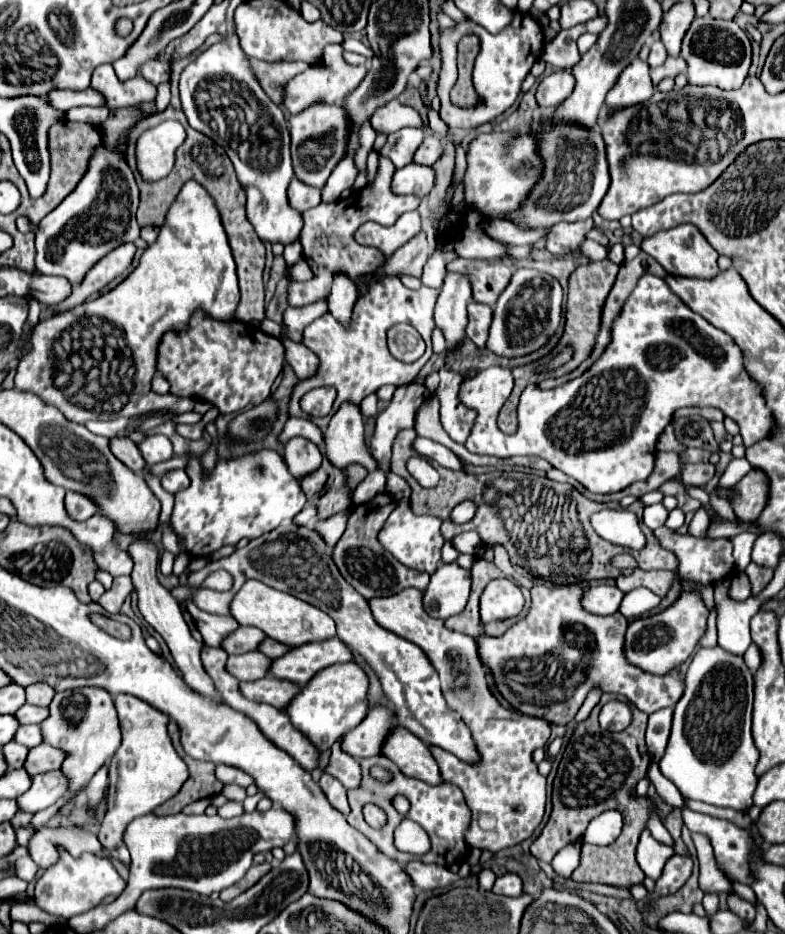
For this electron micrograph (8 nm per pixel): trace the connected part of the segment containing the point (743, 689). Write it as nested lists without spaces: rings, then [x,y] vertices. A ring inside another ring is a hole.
[[[720,646],[698,648],[684,684],[684,694],[674,708],[666,754],[658,762],[660,770],[686,798],[746,812],[758,784],[754,768],[760,758],[750,732],[752,672],[740,656],[732,656]]]

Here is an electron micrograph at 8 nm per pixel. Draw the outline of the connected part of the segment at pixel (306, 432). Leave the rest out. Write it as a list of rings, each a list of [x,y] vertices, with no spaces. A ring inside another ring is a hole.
[[[290,418],[280,434],[280,442],[286,444],[290,438],[294,436],[304,436],[308,440],[312,440],[316,446],[318,446],[318,440],[322,436],[322,430],[308,418]]]

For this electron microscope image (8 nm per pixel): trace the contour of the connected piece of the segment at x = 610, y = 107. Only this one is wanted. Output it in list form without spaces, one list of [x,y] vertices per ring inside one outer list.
[[[634,60],[624,74],[620,74],[616,86],[608,92],[606,98],[606,112],[612,114],[622,108],[636,106],[640,102],[646,102],[654,94],[654,86],[648,74],[648,64],[642,60]]]

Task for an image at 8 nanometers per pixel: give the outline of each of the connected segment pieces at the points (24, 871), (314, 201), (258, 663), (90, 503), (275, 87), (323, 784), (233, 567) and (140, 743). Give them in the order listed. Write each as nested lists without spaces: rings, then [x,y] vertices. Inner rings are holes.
[[[28,856],[26,858],[18,858],[16,860],[16,872],[24,880],[34,880],[36,874],[38,874],[38,864],[32,864]]]
[[[294,178],[288,186],[288,202],[294,210],[306,212],[306,210],[310,210],[322,202],[320,190],[312,190],[312,186],[304,186],[304,182]]]
[[[254,650],[248,654],[240,654],[240,656],[230,656],[228,658],[228,672],[240,680],[260,680],[268,676],[272,660]]]
[[[68,490],[66,492],[66,510],[68,510],[68,514],[72,518],[84,520],[84,518],[90,518],[92,514],[96,514],[100,508],[98,508],[98,504],[92,498]]]
[[[252,60],[252,68],[256,70],[256,76],[260,78],[260,84],[264,86],[266,94],[272,98],[272,102],[276,102],[284,116],[290,118],[292,114],[284,108],[284,86],[288,84],[288,80],[292,80],[296,74],[304,72],[308,68],[306,62],[256,62]]]
[[[324,774],[324,776],[320,778],[320,788],[322,788],[322,792],[326,794],[328,802],[330,802],[338,812],[342,812],[344,816],[350,812],[348,800],[346,800],[346,788],[340,784],[340,780],[336,780],[336,778],[330,776],[330,774]]]
[[[284,524],[278,526],[276,530],[270,530],[268,534],[262,534],[260,538],[254,538],[248,546],[238,548],[232,556],[220,558],[220,560],[210,560],[202,570],[196,570],[188,578],[188,588],[186,586],[176,586],[172,590],[172,596],[180,602],[186,602],[186,594],[192,596],[196,606],[210,614],[230,614],[230,602],[236,596],[236,592],[242,588],[246,580],[260,580],[270,588],[288,592],[320,610],[324,610],[338,628],[338,638],[348,644],[352,650],[356,650],[368,666],[380,676],[382,688],[386,698],[390,700],[396,722],[404,728],[408,728],[412,734],[416,734],[422,742],[432,742],[434,746],[444,746],[444,750],[456,754],[458,758],[476,758],[476,748],[472,746],[472,738],[468,734],[468,728],[460,720],[456,712],[450,712],[442,690],[440,690],[440,680],[434,670],[434,666],[428,662],[426,654],[412,642],[392,634],[390,630],[384,630],[370,612],[368,602],[348,586],[348,582],[340,576],[334,560],[332,560],[332,548],[324,542],[324,538],[306,528],[306,526],[296,526],[296,524]],[[214,570],[226,570],[234,578],[234,586],[230,592],[214,592],[204,586],[204,578],[214,572]]]
[[[130,694],[116,696],[116,710],[120,716],[122,746],[110,760],[108,812],[98,832],[98,840],[104,848],[102,852],[98,852],[98,856],[102,858],[110,858],[108,852],[114,852],[120,846],[124,826],[128,826],[132,818],[148,814],[162,802],[172,798],[180,790],[182,782],[188,778],[188,768],[170,742],[166,730],[170,718],[164,712]]]

